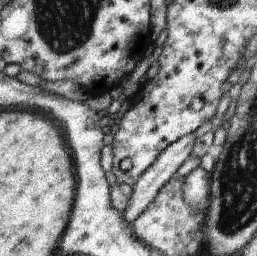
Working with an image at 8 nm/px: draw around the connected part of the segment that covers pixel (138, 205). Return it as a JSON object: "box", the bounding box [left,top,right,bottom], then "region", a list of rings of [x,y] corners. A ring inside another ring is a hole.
{"box":[121,133,197,225],"region":[[[194,133],[185,135],[166,148],[151,168],[132,187],[132,197],[127,208],[121,213],[123,220],[132,225],[138,216],[156,199],[158,192],[175,176],[177,170],[192,155],[197,140]]]}

